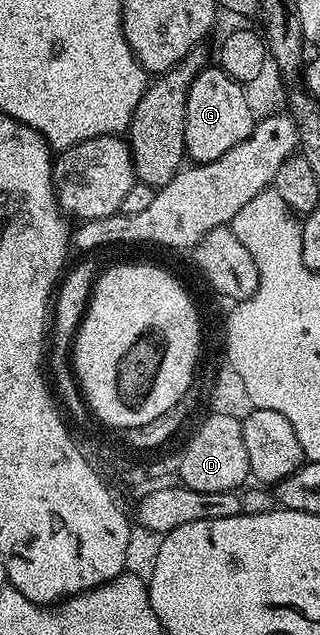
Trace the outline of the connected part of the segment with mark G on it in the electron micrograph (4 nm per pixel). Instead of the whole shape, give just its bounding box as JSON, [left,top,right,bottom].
[184,65,256,163]

